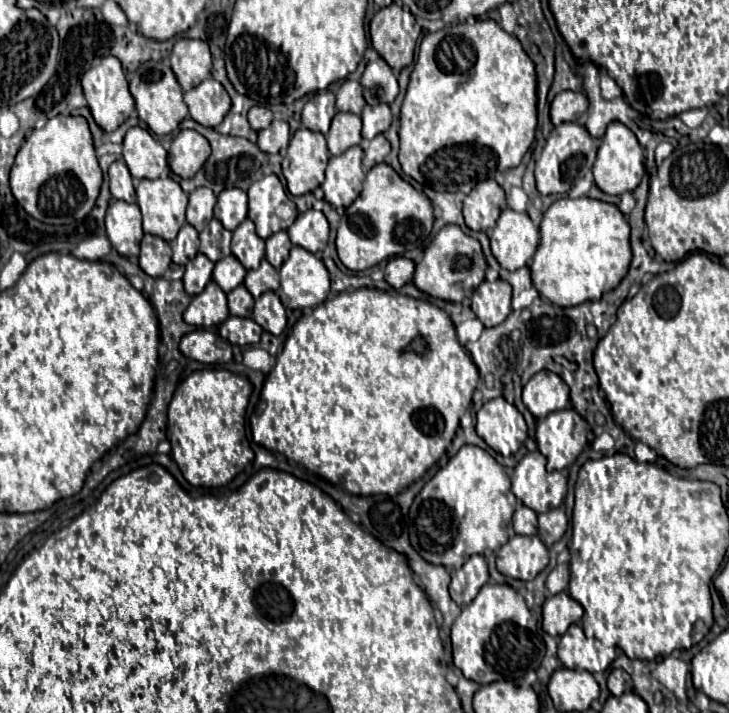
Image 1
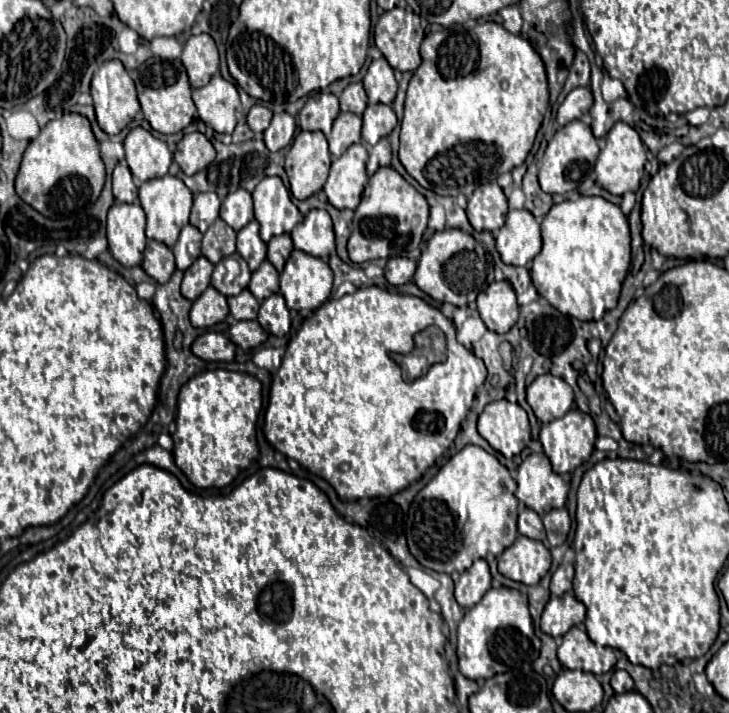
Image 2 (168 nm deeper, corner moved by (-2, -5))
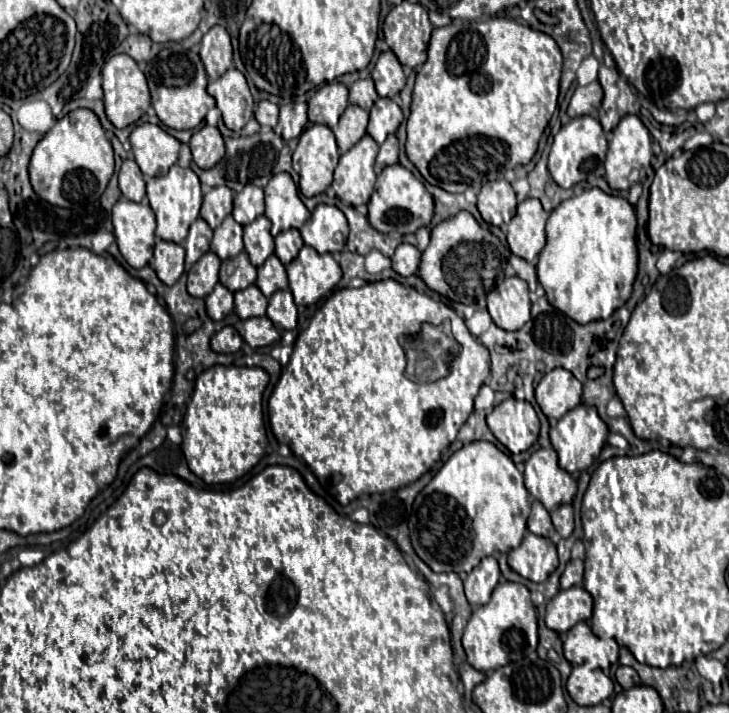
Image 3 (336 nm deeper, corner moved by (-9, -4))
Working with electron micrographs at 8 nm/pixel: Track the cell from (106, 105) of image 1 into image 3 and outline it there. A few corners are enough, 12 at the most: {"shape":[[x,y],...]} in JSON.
{"shape":[[129,55],[103,67],[105,113],[117,129],[151,105],[147,79]]}

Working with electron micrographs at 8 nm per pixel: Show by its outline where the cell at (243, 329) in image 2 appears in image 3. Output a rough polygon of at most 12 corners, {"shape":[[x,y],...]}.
{"shape":[[267,317],[243,321],[243,339],[249,347],[267,347],[281,333]]}

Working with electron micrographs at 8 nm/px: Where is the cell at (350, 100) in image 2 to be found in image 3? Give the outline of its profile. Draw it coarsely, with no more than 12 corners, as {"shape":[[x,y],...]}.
{"shape":[[373,79],[349,87],[349,103],[369,111],[379,99]]}

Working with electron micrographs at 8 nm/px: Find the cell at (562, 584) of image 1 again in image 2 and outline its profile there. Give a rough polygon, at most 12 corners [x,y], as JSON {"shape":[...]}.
{"shape":[[560,564],[550,582],[552,596],[570,592],[574,566]]}

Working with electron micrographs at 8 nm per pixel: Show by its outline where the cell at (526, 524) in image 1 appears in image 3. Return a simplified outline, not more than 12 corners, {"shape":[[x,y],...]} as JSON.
{"shape":[[533,503],[527,529],[557,543],[561,539],[553,529],[547,509]]}

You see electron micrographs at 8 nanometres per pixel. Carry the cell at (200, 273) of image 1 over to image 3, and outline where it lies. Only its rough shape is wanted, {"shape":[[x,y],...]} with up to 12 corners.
{"shape":[[207,251],[187,273],[187,291],[205,297],[219,281],[221,261]]}

